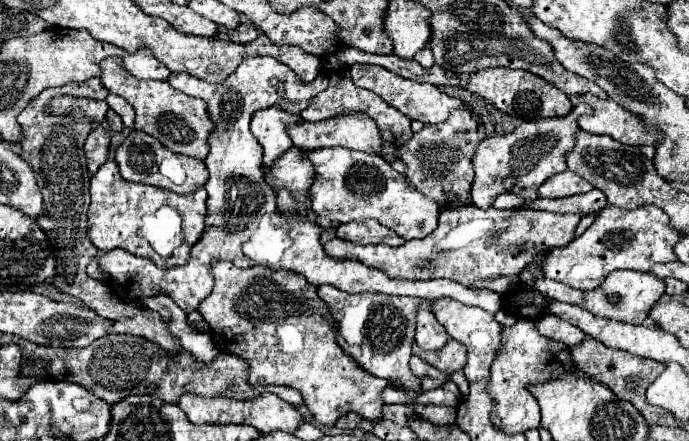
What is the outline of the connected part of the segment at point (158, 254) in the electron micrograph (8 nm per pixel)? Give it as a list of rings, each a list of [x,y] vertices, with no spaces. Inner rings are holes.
[[[106,161],[90,181],[90,195],[88,239],[102,251],[120,247],[154,261],[154,265],[162,269],[170,269],[188,261],[190,249],[204,231],[208,199],[204,187],[190,195],[176,195],[160,187],[126,181],[118,171],[116,161]],[[166,209],[170,209],[170,213]]]

